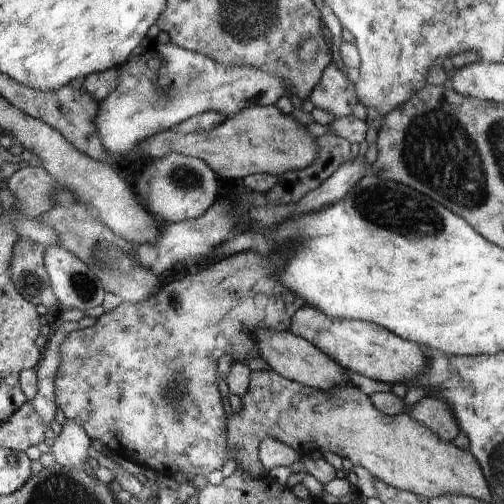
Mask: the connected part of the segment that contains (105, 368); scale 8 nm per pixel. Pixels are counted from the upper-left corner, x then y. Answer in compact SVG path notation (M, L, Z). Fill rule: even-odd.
M252 252L232 254L196 274L164 285L146 300L123 301L98 317L96 324L66 334L66 340L60 344L60 366L54 380L58 408L67 420L78 422L91 439L102 442L112 454L150 468L160 477L170 478L174 472L184 472L189 478L206 477L214 470L222 470L228 460L228 444L221 436L227 416L216 384L218 358L226 352L233 362L247 364L250 358L260 356L254 336L258 330L289 331L294 313L304 306L304 300L292 296L288 288L274 280L274 270L284 268L284 258L282 254L268 258ZM178 370L178 378L170 380ZM168 382L178 388L166 390Z

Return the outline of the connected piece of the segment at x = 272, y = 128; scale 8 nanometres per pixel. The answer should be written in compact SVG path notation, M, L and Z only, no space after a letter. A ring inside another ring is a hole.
M274 105L250 106L224 122L210 132L192 132L184 134L176 128L163 130L140 144L141 157L136 162L144 164L176 152L184 156L202 159L216 174L217 178L226 178L234 183L248 175L266 172L282 174L286 170L308 168L316 156L316 140L307 134L306 126L293 120L290 114L279 112Z

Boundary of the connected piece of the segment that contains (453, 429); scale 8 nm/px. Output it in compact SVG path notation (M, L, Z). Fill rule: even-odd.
M430 396L422 397L410 406L408 413L416 422L435 432L444 442L452 443L460 432L457 419L448 404L444 404L444 400L436 400Z

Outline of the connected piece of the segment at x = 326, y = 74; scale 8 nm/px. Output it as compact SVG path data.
M334 60L324 69L308 99L316 109L328 112L334 118L352 115L352 108L358 104L355 84L338 68Z

